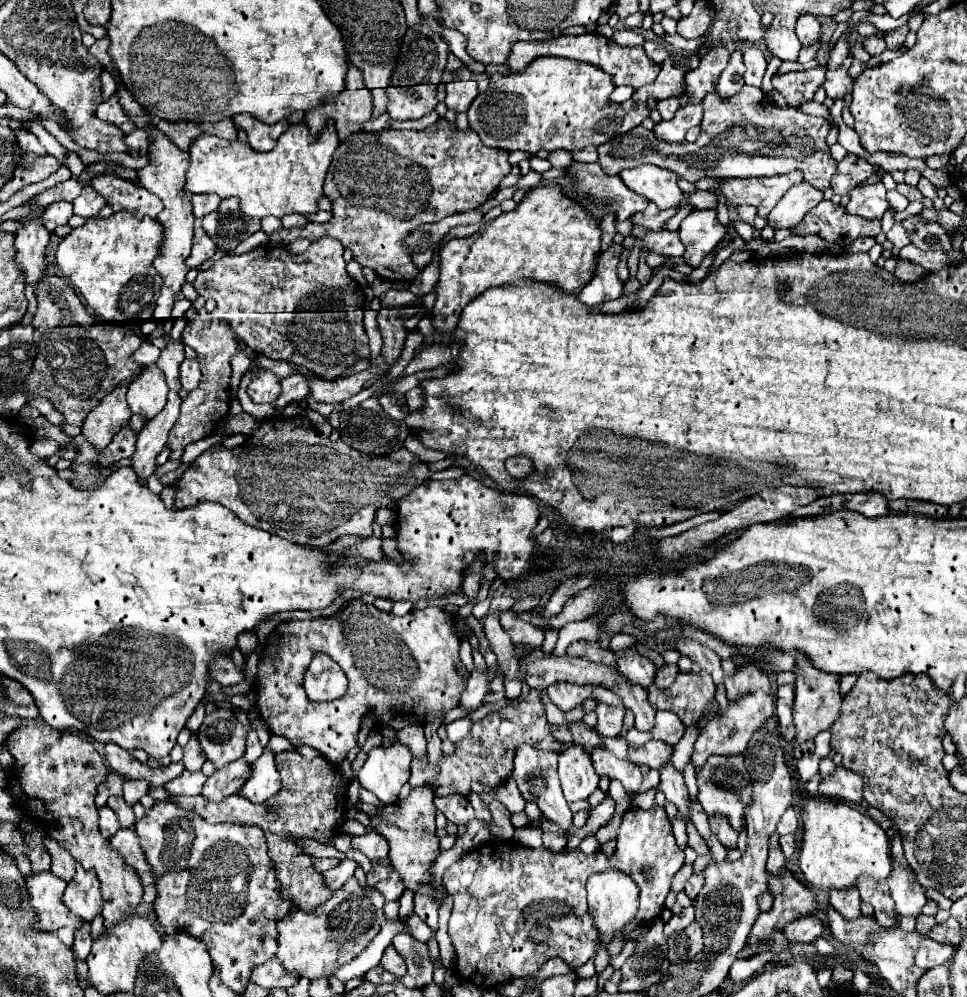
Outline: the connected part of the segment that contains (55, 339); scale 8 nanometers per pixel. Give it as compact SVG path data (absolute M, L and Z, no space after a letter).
M49 268L45 270L41 284L37 284L35 288L35 298L37 298L37 312L33 316L33 328L35 328L33 338L37 344L37 356L29 380L25 380L25 390L47 398L65 416L65 424L81 426L91 408L97 406L97 402L107 392L111 392L119 382L135 376L141 370L139 364L131 362L131 354L141 346L141 336L133 332L131 326L127 324L105 324L99 322L95 316L87 314L85 306L81 304L69 280L57 276Z

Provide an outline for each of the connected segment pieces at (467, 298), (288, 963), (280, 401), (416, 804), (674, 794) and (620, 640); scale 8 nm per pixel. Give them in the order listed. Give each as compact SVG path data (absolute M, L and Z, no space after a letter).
M543 186L527 192L513 212L503 212L501 216L485 222L483 230L471 240L467 238L465 244L463 238L451 238L441 246L437 300L431 308L435 332L453 332L461 310L493 286L527 278L553 284L569 294L575 292L593 276L599 240L601 230L593 216L563 196L557 186Z
M349 878L345 882L345 886L335 890L333 896L325 904L319 904L315 912L297 910L291 920L277 922L277 932L279 932L277 958L279 958L279 962L283 964L283 968L287 972L297 972L297 974L307 976L311 980L319 978L319 976L331 976L339 966L351 962L357 954L361 954L367 948L367 944L377 936L377 932L381 930L381 924L385 920L383 904L385 904L385 898L381 896L381 892L377 892L377 888L361 886L357 882L357 878Z
M293 374L281 380L281 396L275 400L275 408L281 410L295 400L303 400L309 394L309 382L301 374Z
M429 786L425 788L413 788L411 794L405 800L397 800L397 814L381 814L369 816L371 828L381 834L389 844L389 858L393 868L403 878L405 886L411 892L417 892L419 886L427 884L431 886L431 868L439 856L439 838L435 836L435 806L433 806L433 790Z
M669 760L669 764L665 764L665 768L659 770L659 774L661 774L661 782L663 782L663 784L659 784L659 788L665 792L667 802L673 802L679 808L679 812L685 818L689 818L689 810L687 810L689 792L687 792L687 786L683 782L683 774L675 770L671 760Z
M619 632L611 638L609 649L618 652L633 647L636 642L637 640L632 635Z

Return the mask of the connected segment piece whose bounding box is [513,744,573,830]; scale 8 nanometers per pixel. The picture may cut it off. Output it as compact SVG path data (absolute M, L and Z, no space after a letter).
M521 744L521 748L517 748L517 752L515 752L513 762L515 762L513 780L517 782L521 796L527 802L537 804L541 808L541 812L551 822L555 822L559 828L569 830L573 826L573 822L571 822L569 804L565 802L565 798L561 794L561 784L559 784L559 776L557 776L557 754L555 752L541 752L541 750L535 750L529 744Z

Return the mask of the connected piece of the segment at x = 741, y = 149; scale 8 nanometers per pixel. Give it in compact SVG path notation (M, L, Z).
M743 86L739 94L721 100L717 94L707 94L703 100L705 116L699 138L689 144L669 144L657 140L651 130L637 126L627 134L597 146L599 166L613 176L625 168L653 164L675 172L679 178L697 182L705 176L717 178L749 178L749 176L779 176L793 170L803 172L803 180L819 190L829 188L829 180L837 170L837 162L829 156L825 144L831 124L823 118L809 116L797 108L777 108L769 98L753 86Z

